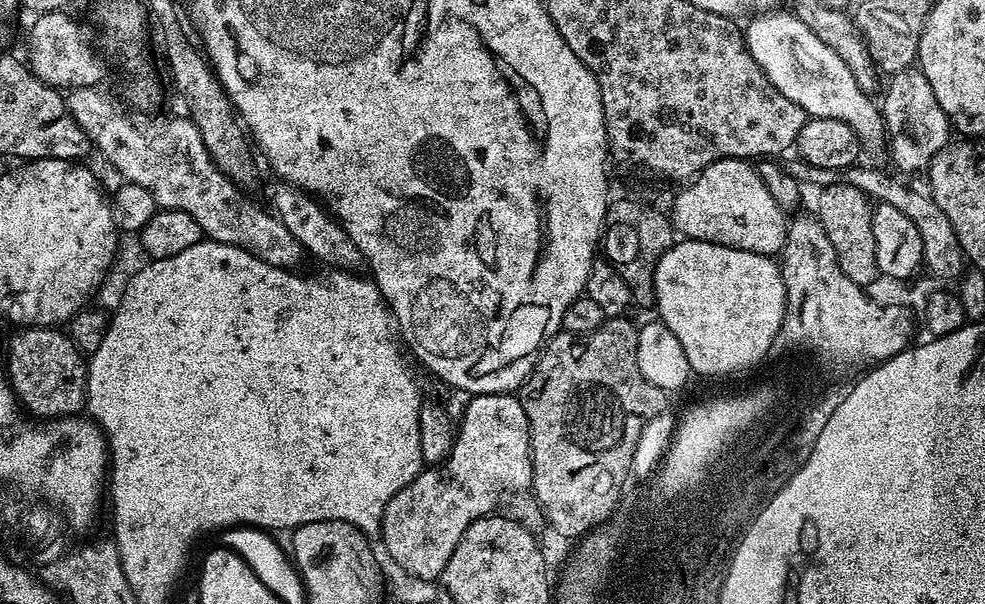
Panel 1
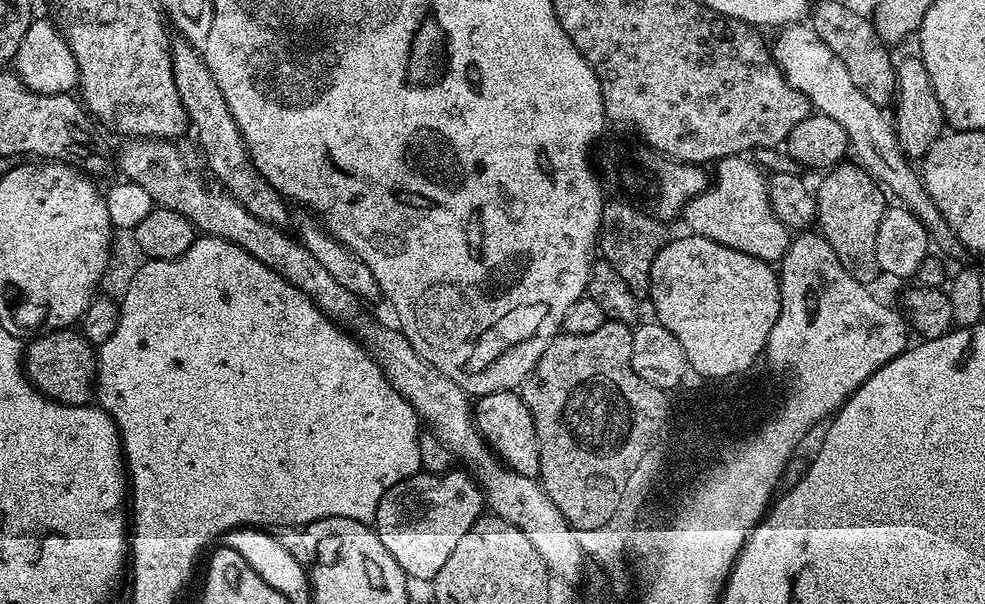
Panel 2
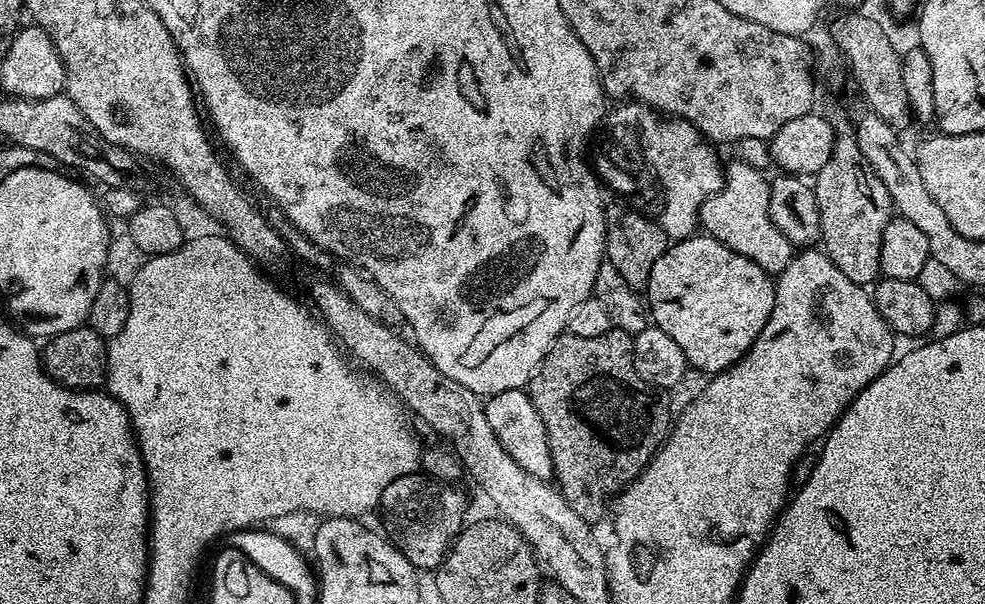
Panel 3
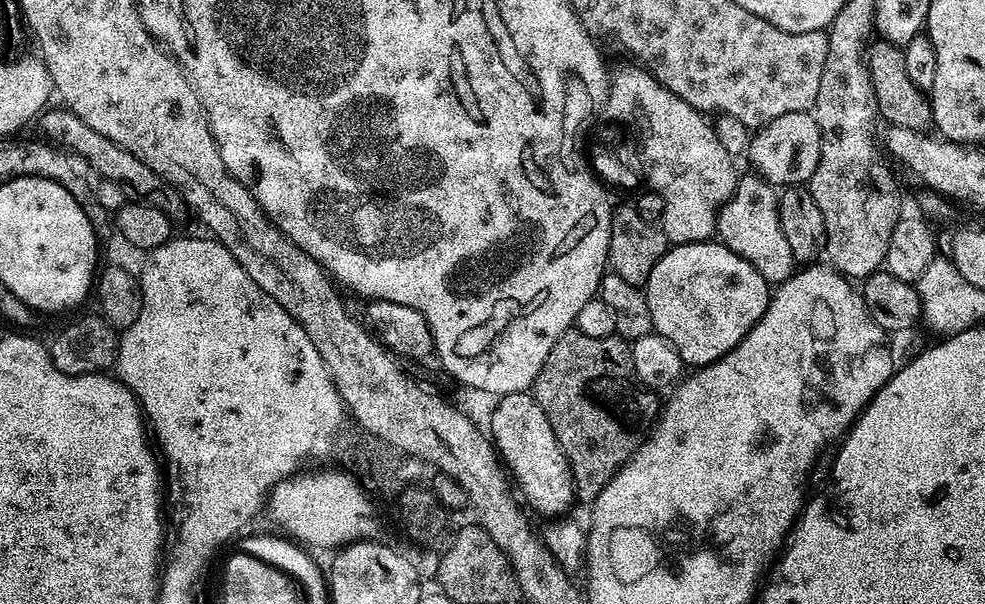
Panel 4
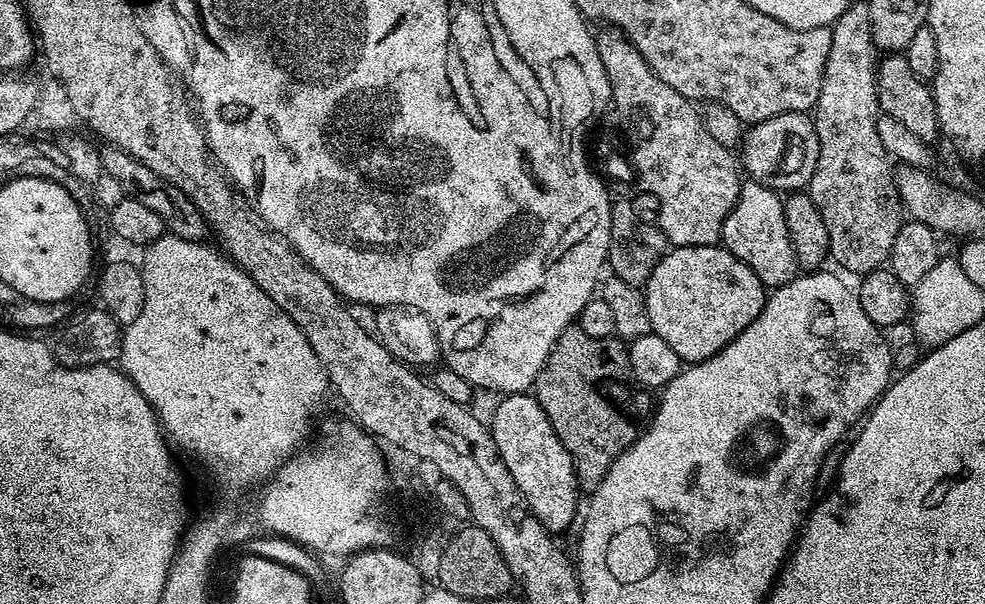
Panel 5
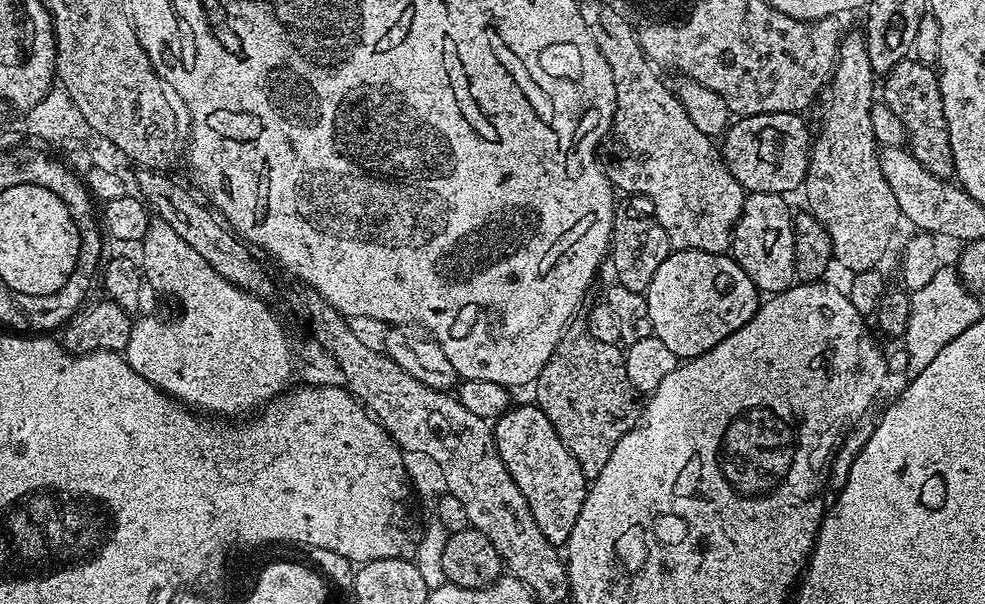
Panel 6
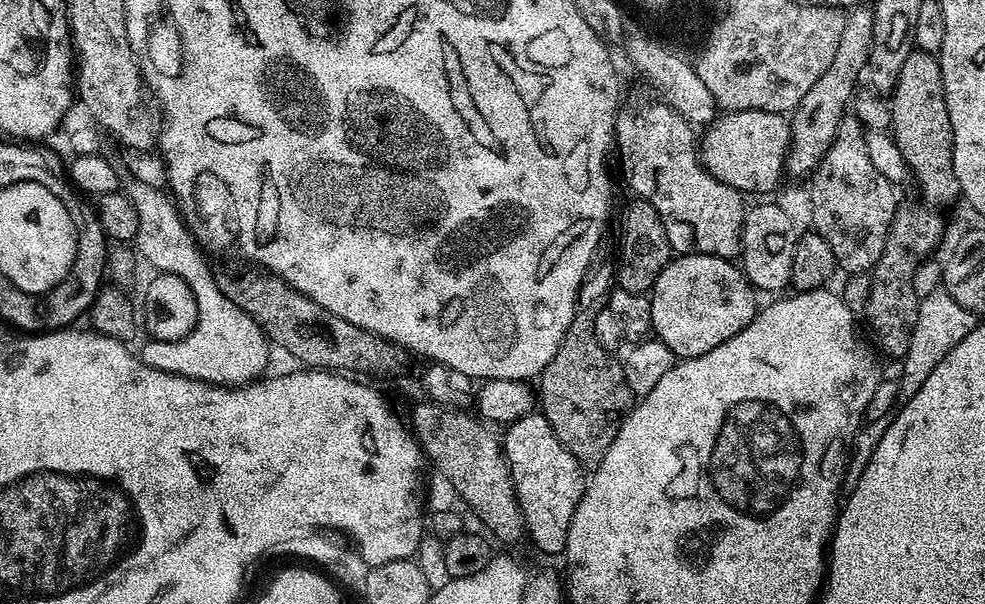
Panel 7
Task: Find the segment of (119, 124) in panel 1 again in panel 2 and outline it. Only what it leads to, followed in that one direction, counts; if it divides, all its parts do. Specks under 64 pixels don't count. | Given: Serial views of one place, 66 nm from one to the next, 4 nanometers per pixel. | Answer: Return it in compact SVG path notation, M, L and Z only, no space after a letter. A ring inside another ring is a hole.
M128 138L123 142L125 144L121 146L120 152L118 148L118 168L120 164L127 179L138 182L138 186L143 186L148 191L153 205L169 208L188 217L201 233L221 236L223 240L237 244L239 248L258 258L258 262L274 269L286 282L302 290L327 316L341 325L349 326L348 324L355 322L357 296L346 290L346 287L342 286L313 254L310 254L310 250L299 239L293 235L287 236L289 233L283 228L275 228L260 221L224 188L220 186L211 188L188 165L183 150L178 146L179 143L151 138Z

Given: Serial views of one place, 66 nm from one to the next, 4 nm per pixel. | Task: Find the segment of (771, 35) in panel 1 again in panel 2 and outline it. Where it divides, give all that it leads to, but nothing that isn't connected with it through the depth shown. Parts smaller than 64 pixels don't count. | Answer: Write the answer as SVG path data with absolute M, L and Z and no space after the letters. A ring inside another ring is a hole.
M789 25L781 29L777 36L774 46L771 45L770 54L773 63L780 66L780 71L787 81L807 97L817 113L834 119L846 130L851 155L857 157L854 157L857 163L870 173L877 184L886 190L890 188L899 199L897 201L909 208L929 233L935 237L947 237L948 224L941 218L940 211L929 198L921 175L911 166L911 159L901 149L895 125L891 117L884 114L885 109L872 102L858 86L854 85L842 60L816 38L809 25Z

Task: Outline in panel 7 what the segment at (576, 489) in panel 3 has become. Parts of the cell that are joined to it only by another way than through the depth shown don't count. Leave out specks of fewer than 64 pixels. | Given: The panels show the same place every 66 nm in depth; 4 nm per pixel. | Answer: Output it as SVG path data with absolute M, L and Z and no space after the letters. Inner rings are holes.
M597 263L588 269L584 276L582 286L576 295L576 309L574 318L570 318L570 326L562 338L562 346L558 346L558 354L550 358L550 362L541 370L538 383L540 383L540 405L539 411L548 419L554 434L574 454L574 458L580 463L581 468L585 470L595 470L606 458L606 450L610 450L610 442L618 434L622 422L632 413L634 407L634 397L630 386L626 382L624 365L619 359L616 360L611 351L602 347L594 339L594 318L603 308L608 307L608 295L612 293L614 287L614 268L613 265Z

